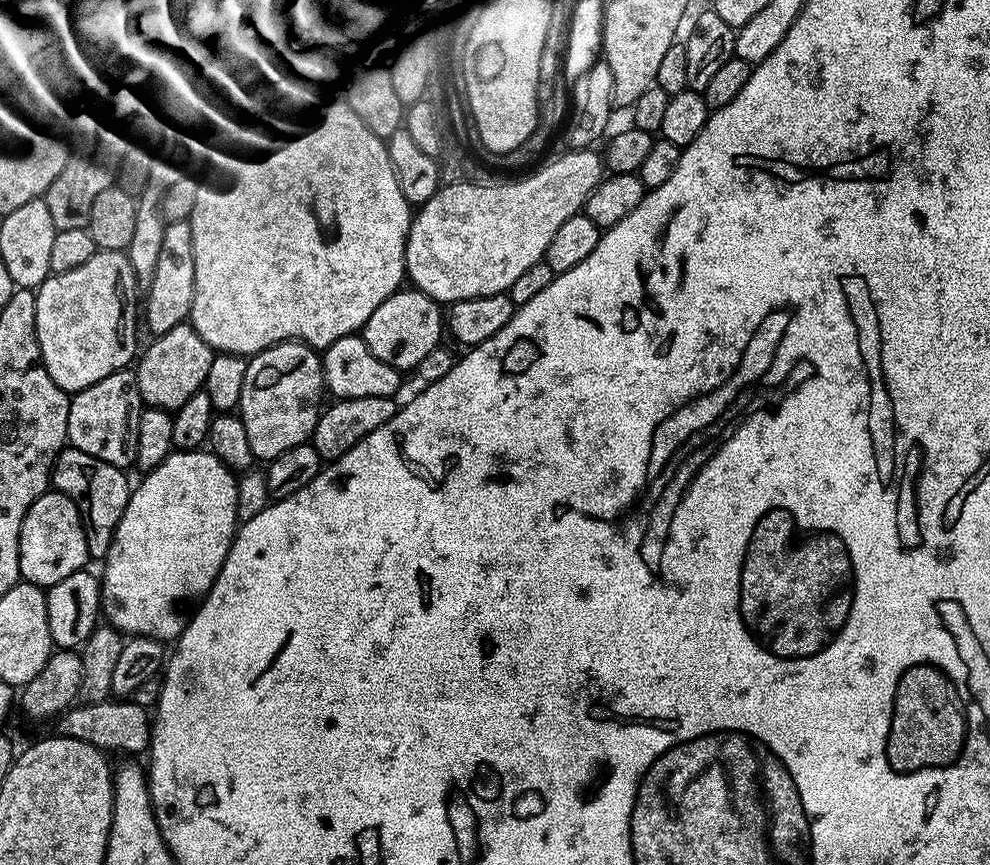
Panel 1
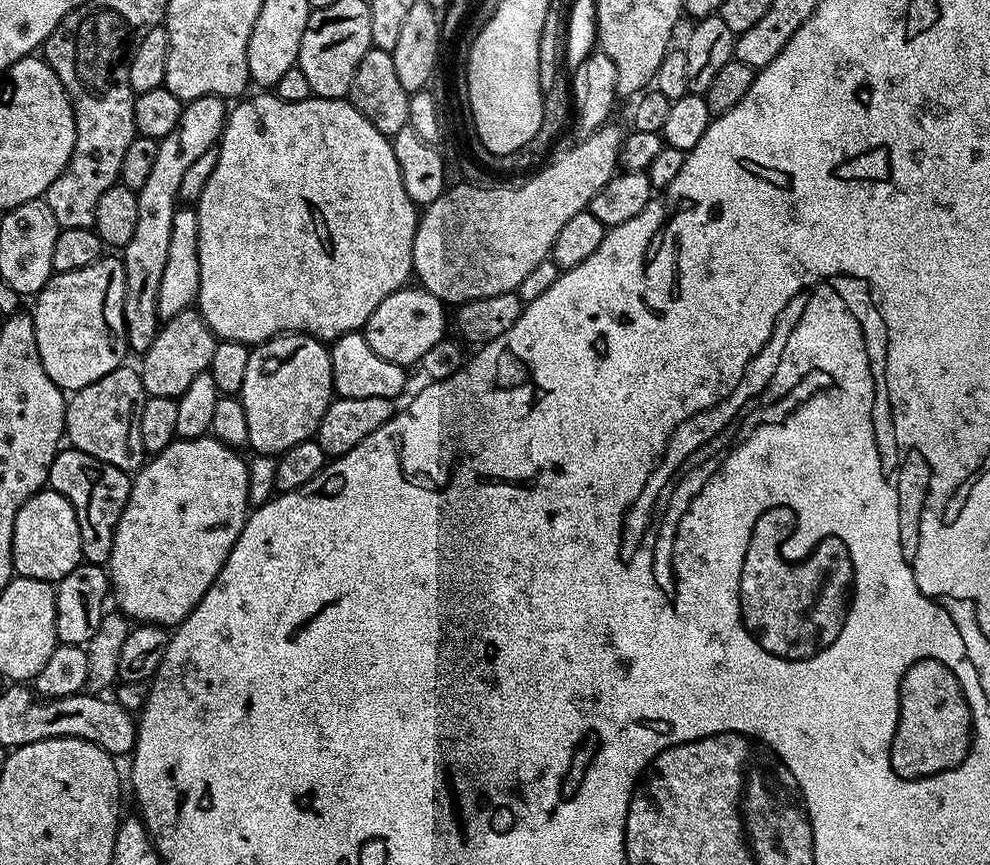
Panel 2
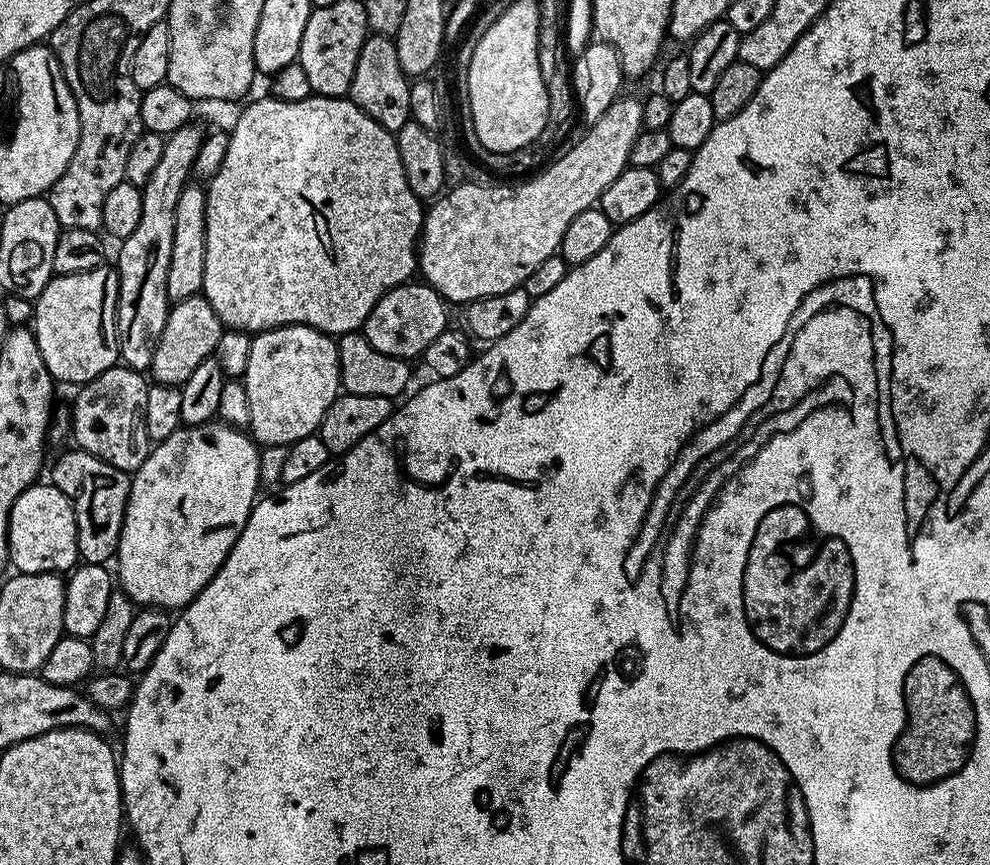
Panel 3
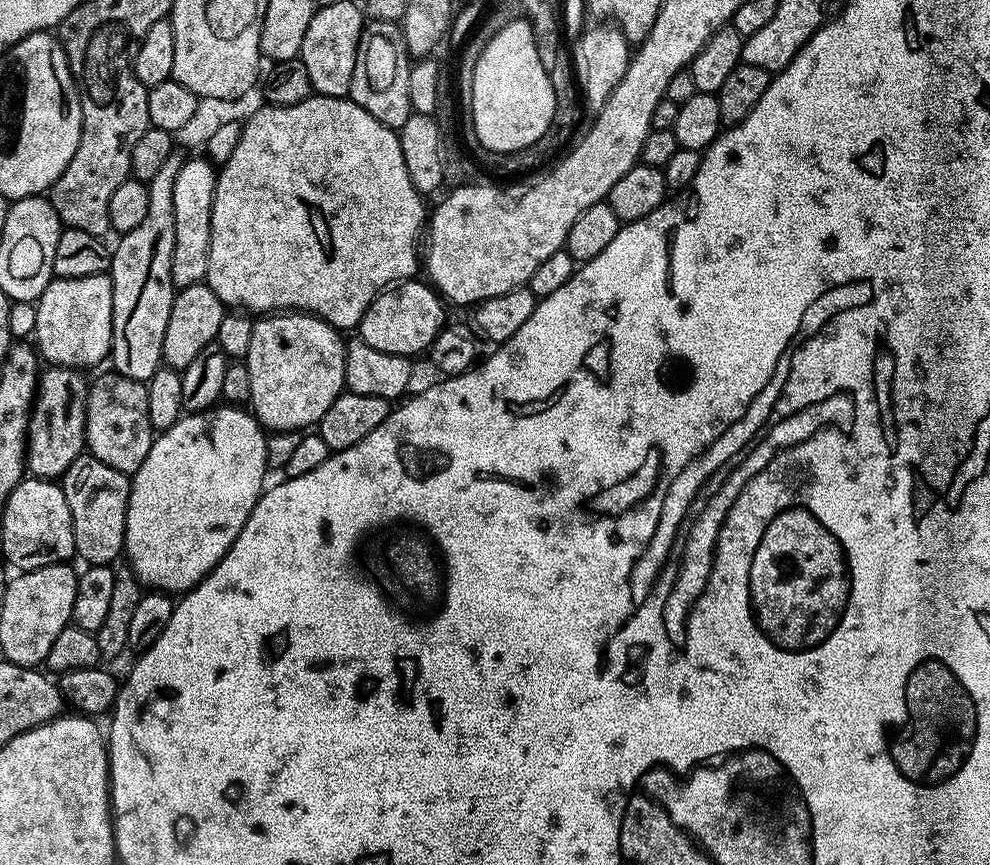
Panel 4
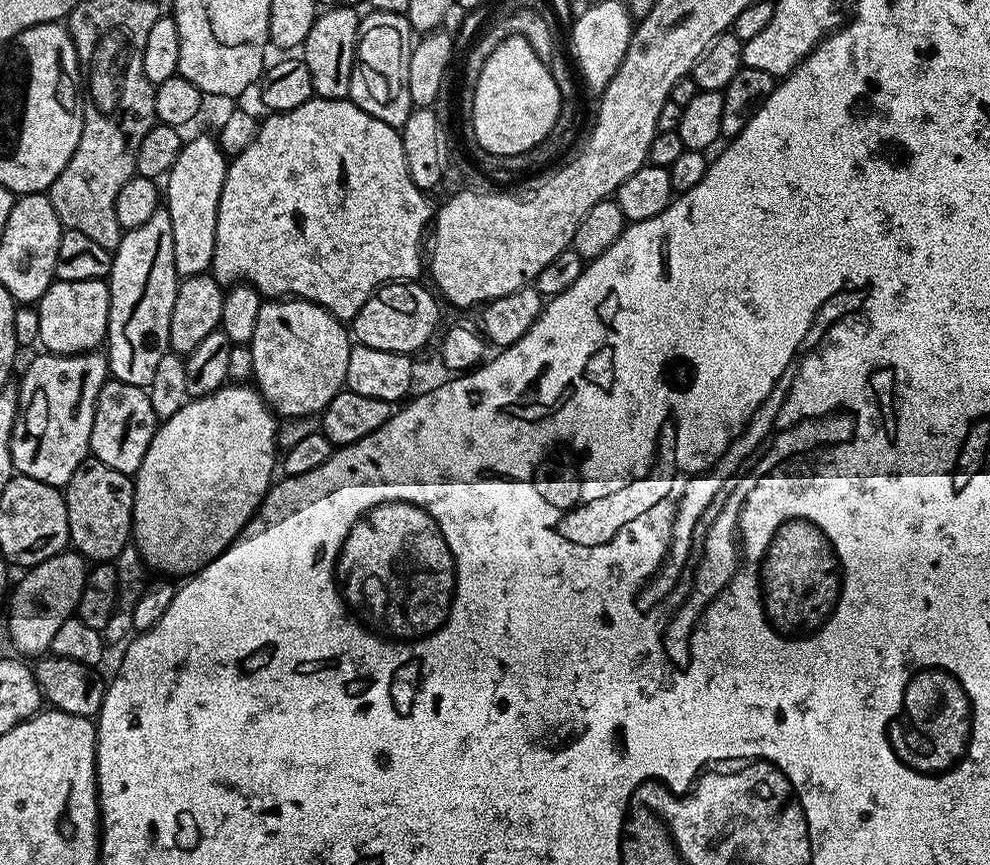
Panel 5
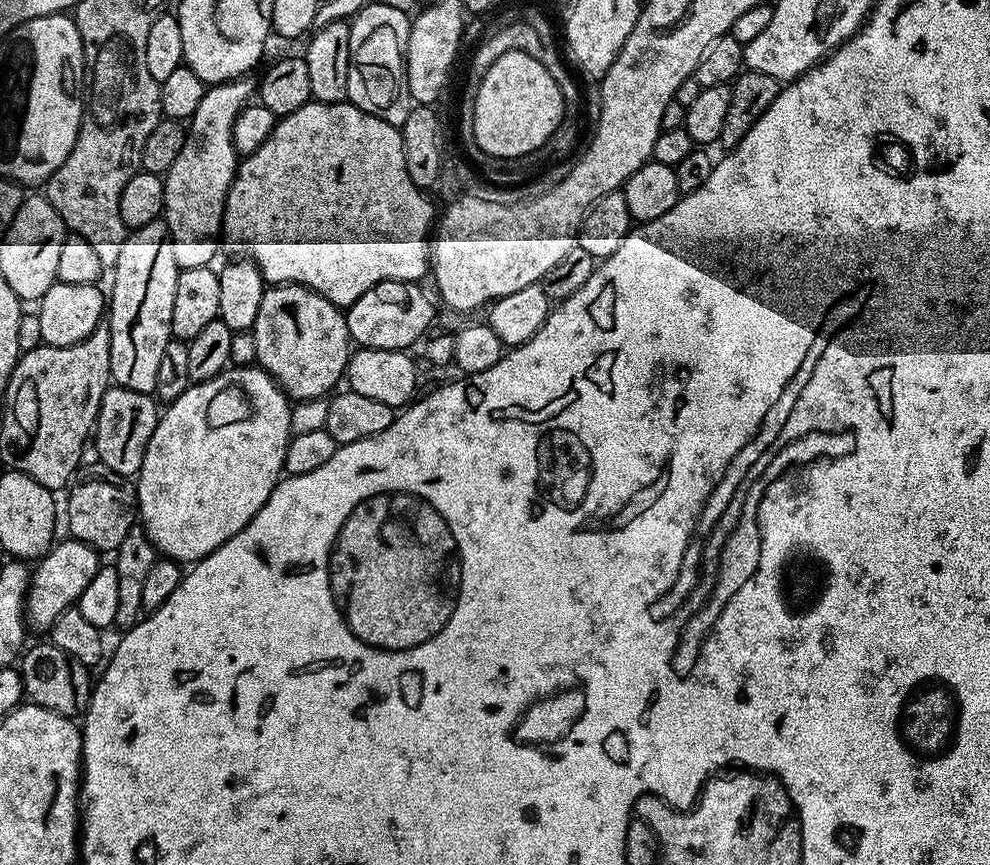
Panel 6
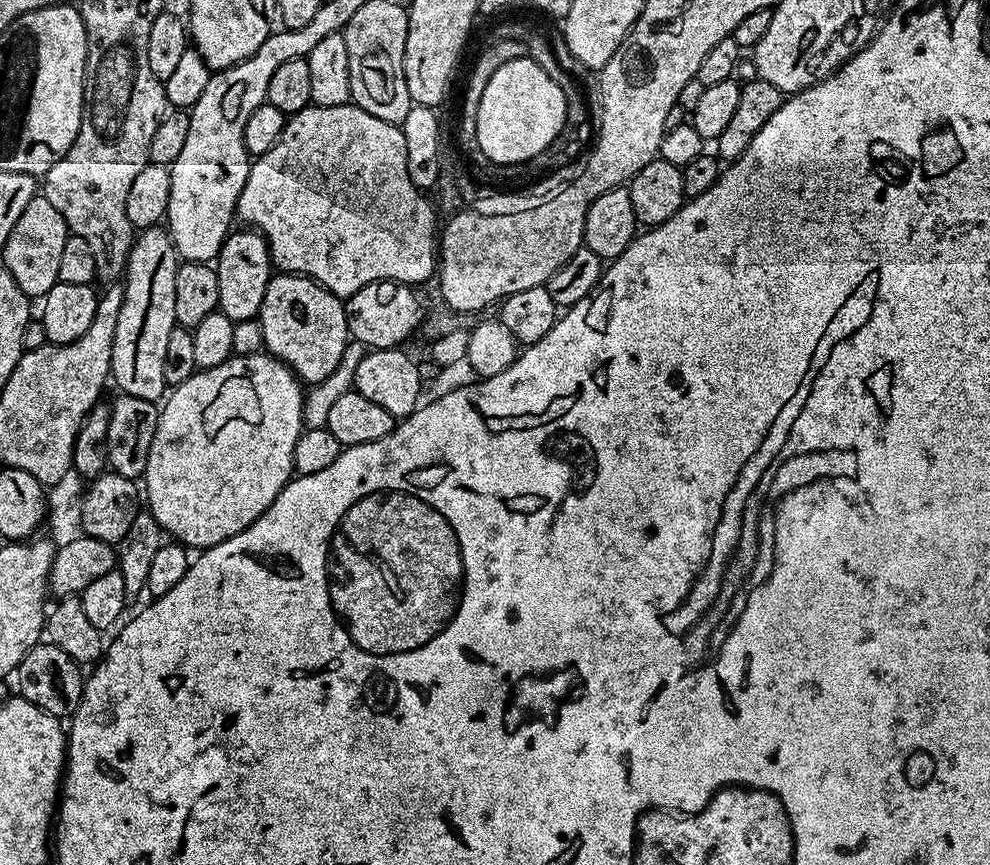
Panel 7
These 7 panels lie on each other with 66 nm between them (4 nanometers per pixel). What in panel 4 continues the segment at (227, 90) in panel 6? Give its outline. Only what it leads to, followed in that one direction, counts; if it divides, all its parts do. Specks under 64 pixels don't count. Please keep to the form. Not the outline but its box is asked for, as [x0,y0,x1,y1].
[172,159,217,289]

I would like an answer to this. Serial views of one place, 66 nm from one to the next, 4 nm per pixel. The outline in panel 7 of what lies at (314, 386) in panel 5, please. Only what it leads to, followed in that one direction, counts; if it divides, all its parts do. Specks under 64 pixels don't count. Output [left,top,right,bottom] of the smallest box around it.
[258,274,350,385]

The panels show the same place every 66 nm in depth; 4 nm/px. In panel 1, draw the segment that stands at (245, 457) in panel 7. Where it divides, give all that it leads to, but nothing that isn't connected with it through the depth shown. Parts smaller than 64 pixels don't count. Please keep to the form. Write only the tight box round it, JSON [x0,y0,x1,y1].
[102,450,238,642]

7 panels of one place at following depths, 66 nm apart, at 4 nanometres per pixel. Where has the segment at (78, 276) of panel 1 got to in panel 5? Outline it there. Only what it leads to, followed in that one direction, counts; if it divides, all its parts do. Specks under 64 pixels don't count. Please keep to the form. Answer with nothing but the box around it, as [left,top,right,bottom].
[38,280,110,356]

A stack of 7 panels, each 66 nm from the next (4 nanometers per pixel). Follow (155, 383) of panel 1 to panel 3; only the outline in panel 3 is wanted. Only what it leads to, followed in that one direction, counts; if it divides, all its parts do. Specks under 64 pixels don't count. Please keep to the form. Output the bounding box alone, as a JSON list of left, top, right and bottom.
[150,294,221,386]

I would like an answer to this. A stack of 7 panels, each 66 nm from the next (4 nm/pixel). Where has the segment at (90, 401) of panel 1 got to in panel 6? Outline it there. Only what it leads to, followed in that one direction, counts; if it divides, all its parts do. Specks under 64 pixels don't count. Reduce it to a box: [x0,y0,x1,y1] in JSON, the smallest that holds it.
[94,386,158,477]

